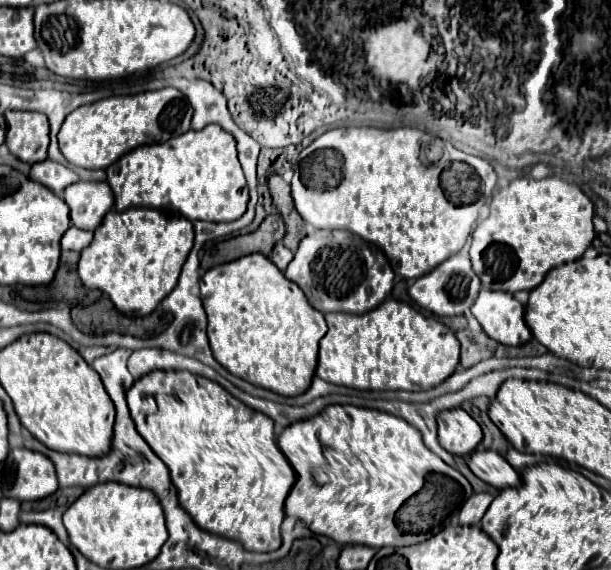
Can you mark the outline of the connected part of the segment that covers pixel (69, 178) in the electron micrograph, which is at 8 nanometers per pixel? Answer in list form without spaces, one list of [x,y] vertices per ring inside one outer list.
[[[49,158],[43,160],[43,162],[35,162],[31,166],[29,178],[47,186],[47,188],[51,188],[51,192],[55,192],[57,196],[63,196],[63,190],[69,184],[75,184],[79,180],[79,176],[71,168],[67,168],[59,162],[53,162]]]

